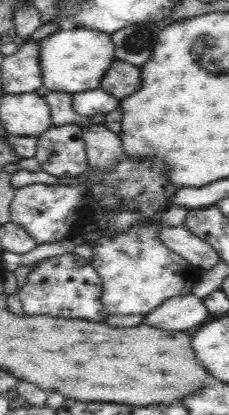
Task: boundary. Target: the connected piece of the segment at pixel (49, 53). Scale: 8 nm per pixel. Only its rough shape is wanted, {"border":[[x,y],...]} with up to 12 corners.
{"border":[[58,29],[38,42],[50,92],[100,87],[114,57],[107,33]]}

